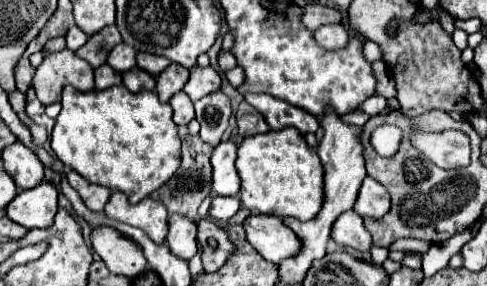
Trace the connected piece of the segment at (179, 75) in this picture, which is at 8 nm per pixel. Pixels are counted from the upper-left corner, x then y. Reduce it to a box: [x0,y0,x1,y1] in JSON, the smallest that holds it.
[157,63,189,103]

